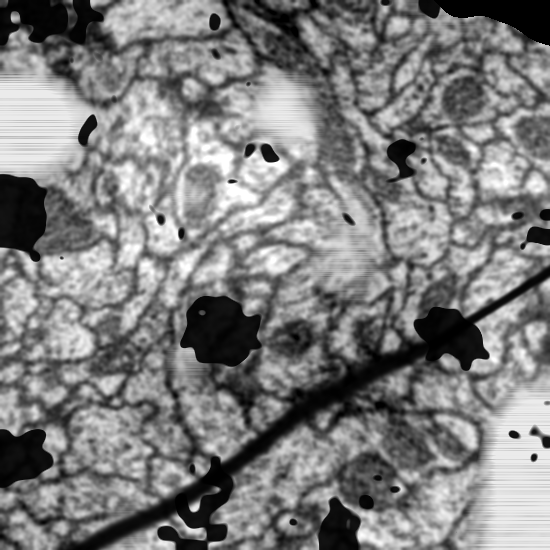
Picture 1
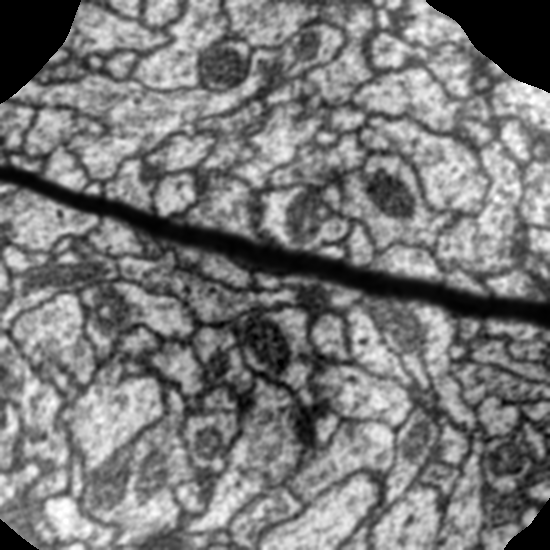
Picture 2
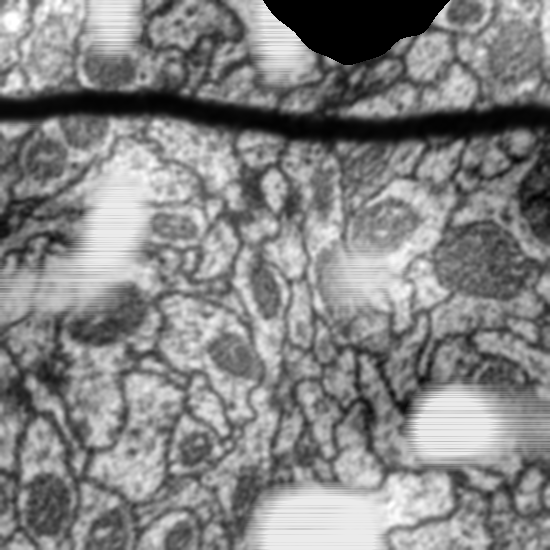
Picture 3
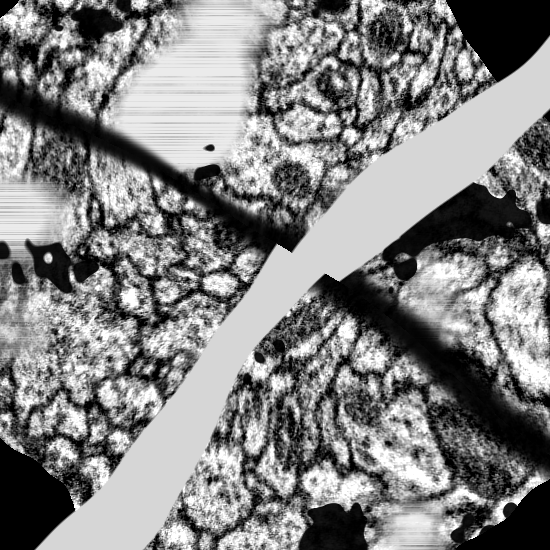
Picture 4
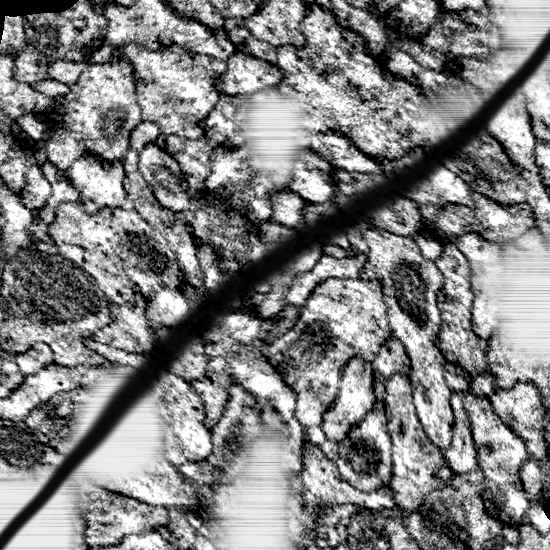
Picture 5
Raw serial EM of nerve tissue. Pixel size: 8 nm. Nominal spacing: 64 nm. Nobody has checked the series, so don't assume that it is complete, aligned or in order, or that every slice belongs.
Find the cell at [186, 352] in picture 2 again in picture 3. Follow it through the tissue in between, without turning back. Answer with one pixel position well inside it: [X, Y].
[428, 292]

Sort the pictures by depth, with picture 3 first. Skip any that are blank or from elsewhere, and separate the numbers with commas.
3, 5, 4, 1, 2

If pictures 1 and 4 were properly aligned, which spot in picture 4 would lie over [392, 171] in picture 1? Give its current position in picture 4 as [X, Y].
[313, 166]

